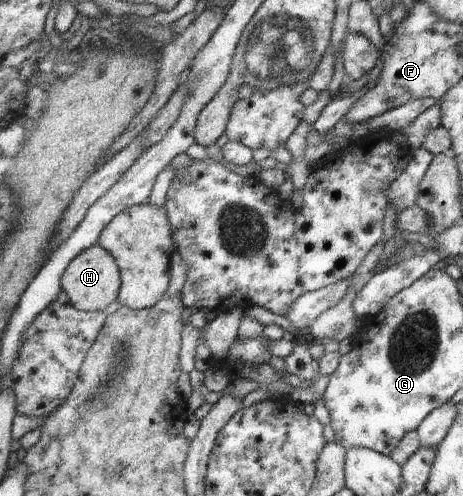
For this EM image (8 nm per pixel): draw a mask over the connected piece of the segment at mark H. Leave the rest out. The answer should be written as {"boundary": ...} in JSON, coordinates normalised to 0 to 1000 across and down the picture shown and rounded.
{"boundary":[[[214,490],[164,516],[149,530],[132,565],[134,585],[149,595],[156,615],[186,631],[225,627],[235,613],[253,607],[261,573],[261,548],[253,526],[222,496],[214,496]]]}

